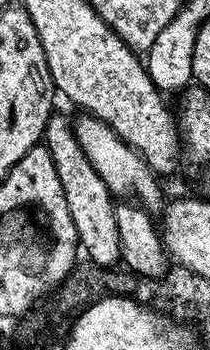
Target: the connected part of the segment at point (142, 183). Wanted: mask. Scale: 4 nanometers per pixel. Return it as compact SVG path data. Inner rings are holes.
M90 116L79 117L83 118L74 119L77 140L81 148L85 148L85 156L89 156L93 168L97 168L101 180L105 180L112 195L134 200L148 212L155 212L155 209L158 211L164 205L165 197L163 198L163 190L159 187L160 179L147 167L147 161L143 159L143 155L121 141L113 132L113 128L109 128L101 120Z

